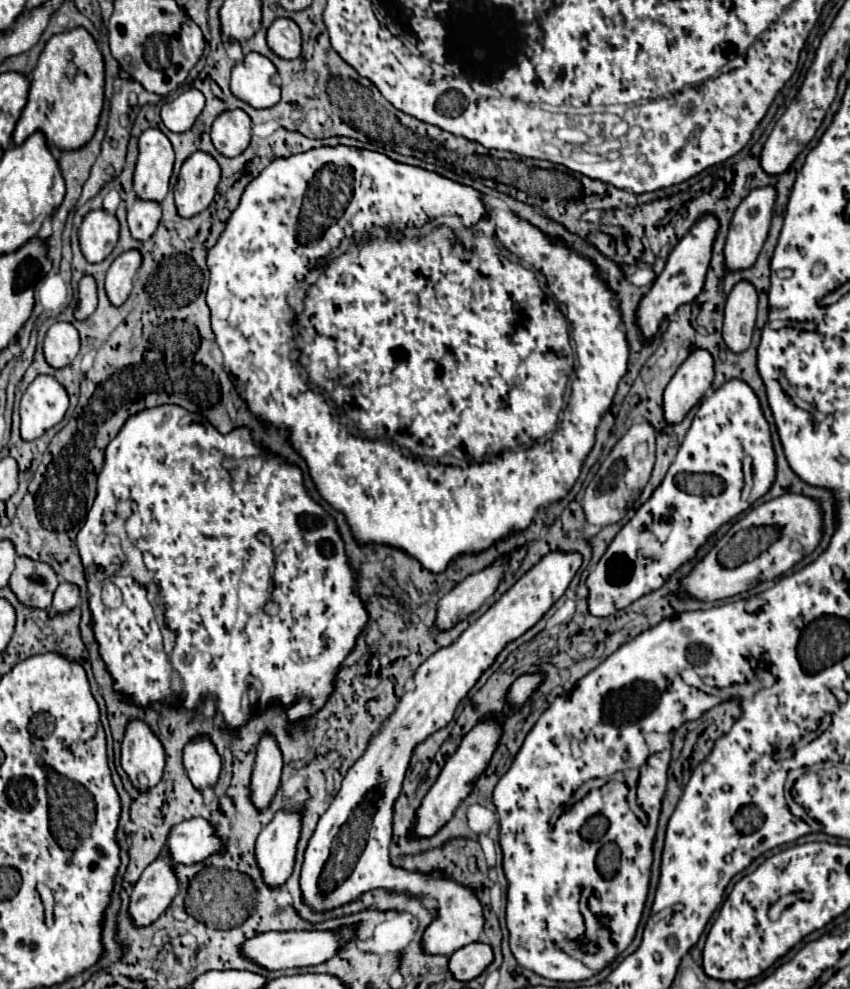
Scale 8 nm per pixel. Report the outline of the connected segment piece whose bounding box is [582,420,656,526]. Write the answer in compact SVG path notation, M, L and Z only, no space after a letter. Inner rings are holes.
M646 420L640 424L632 424L626 436L614 446L614 450L602 462L600 470L596 472L596 476L592 478L592 482L584 492L582 506L588 524L608 526L620 522L626 516L628 508L634 504L634 498L638 498L634 496L634 492L640 494L648 484L654 468L654 460L656 460L656 428Z

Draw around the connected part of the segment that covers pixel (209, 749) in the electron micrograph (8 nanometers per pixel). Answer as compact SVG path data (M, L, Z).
M200 734L184 748L184 766L196 788L210 788L220 774L220 756L208 734Z

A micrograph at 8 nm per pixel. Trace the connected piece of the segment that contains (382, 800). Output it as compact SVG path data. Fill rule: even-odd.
M548 552L506 594L502 594L502 598L490 606L484 616L470 624L458 640L446 648L440 648L420 664L414 674L416 688L400 698L396 710L382 722L378 732L372 734L366 752L346 772L340 792L332 800L326 814L320 818L310 838L300 876L300 888L306 904L322 912L342 906L344 902L352 902L362 892L368 892L372 888L388 888L408 892L412 896L422 896L426 900L436 900L438 920L434 920L424 932L426 952L450 956L462 946L472 944L480 938L484 930L484 914L474 888L448 878L442 870L416 872L398 868L390 862L388 848L392 842L394 802L402 792L402 782L410 768L414 748L452 720L460 700L494 664L504 646L528 632L538 622L538 618L550 610L550 606L566 592L580 566L582 554L578 552ZM334 848L346 848L346 864L338 860L338 854L334 856Z

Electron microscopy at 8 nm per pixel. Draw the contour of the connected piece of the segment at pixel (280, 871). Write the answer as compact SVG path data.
M278 810L256 840L256 860L268 886L280 886L294 870L302 814Z

